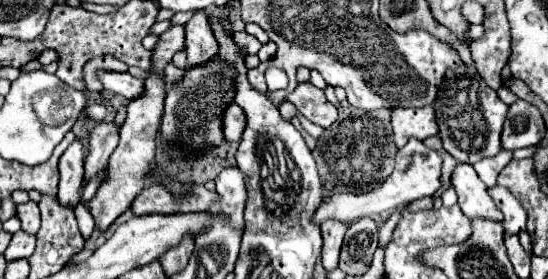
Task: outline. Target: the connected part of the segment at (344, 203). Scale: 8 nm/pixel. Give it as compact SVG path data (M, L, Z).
M409 138L409 142L403 148L399 148L395 156L395 168L391 176L385 182L381 182L379 188L373 188L371 192L365 192L365 194L341 192L341 194L323 198L323 202L315 208L311 222L321 224L325 220L339 220L343 224L353 224L355 220L363 216L377 216L383 212L393 212L413 200L419 200L423 196L433 196L441 188L439 176L441 176L441 156L435 150L427 148L421 140Z

